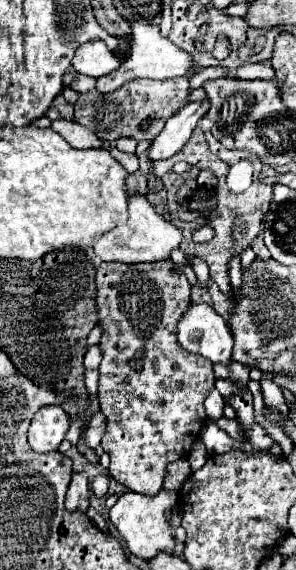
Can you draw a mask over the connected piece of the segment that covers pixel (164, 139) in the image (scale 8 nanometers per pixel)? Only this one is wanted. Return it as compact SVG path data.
M205 98L203 102L187 102L175 116L167 120L161 134L151 142L149 158L155 162L177 154L191 138L197 122L209 112L209 108L211 108L209 98Z

